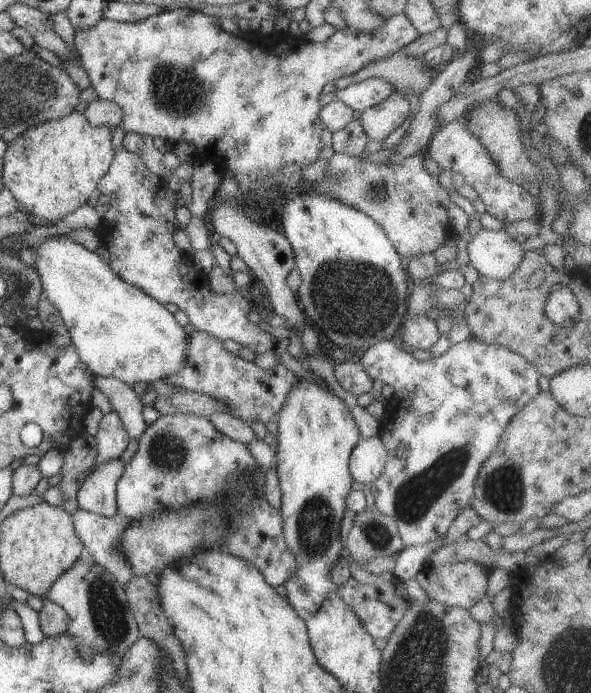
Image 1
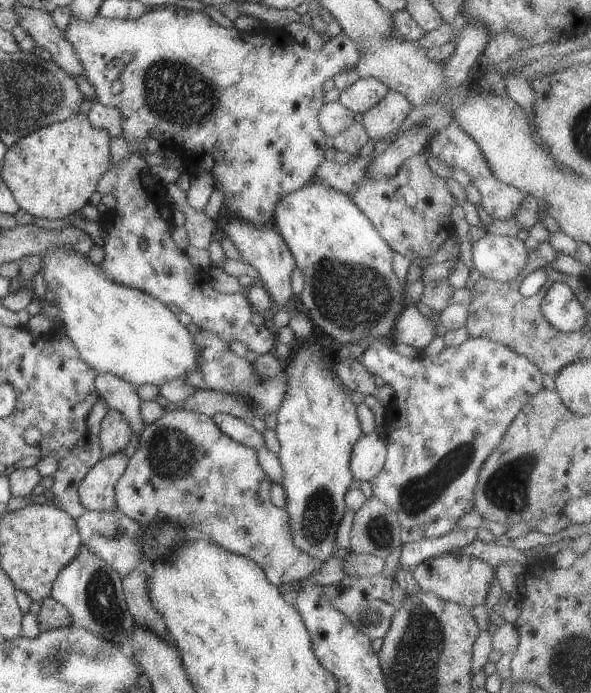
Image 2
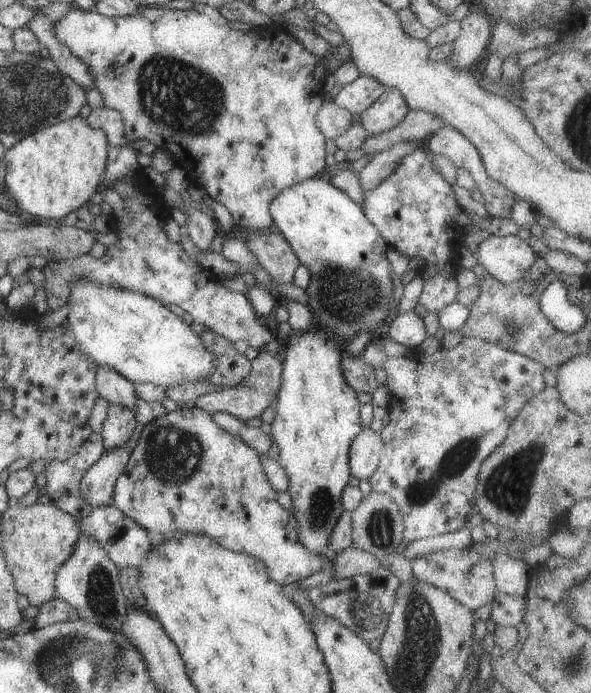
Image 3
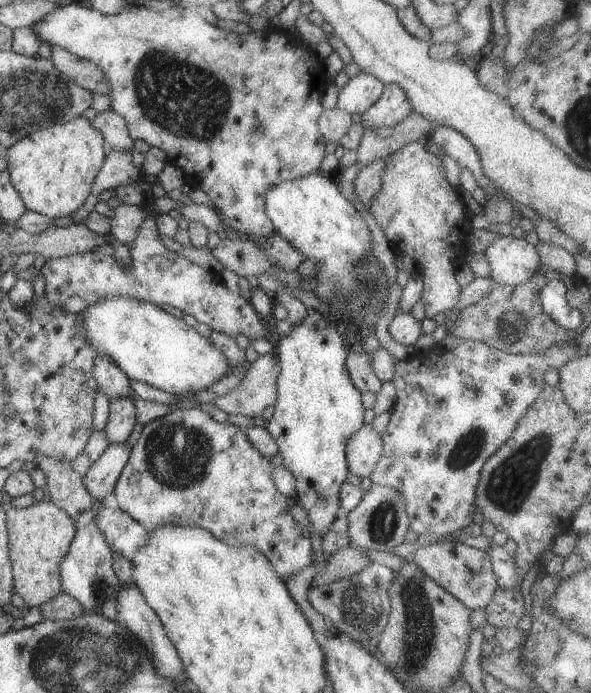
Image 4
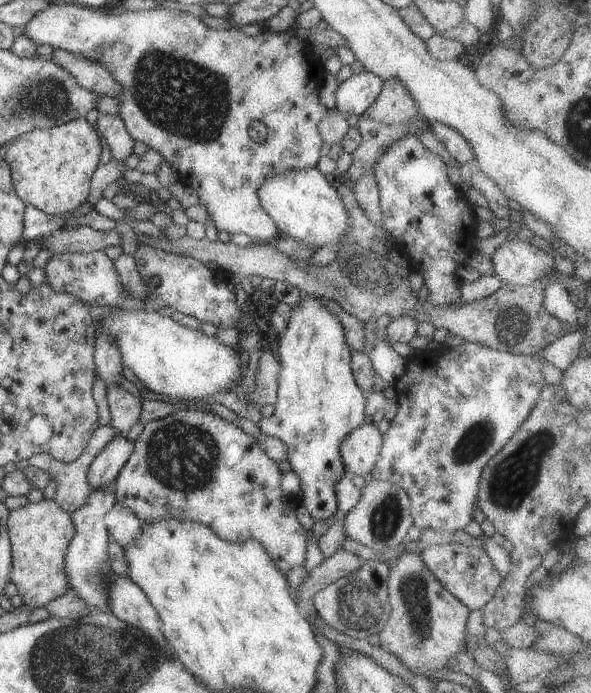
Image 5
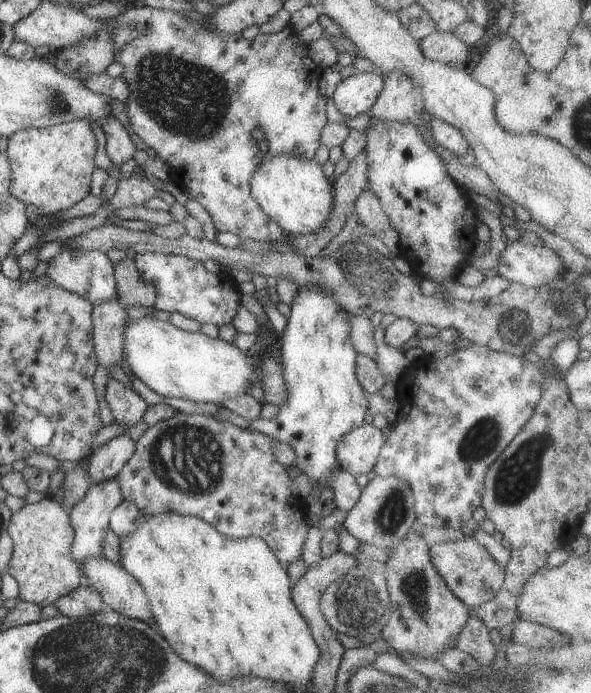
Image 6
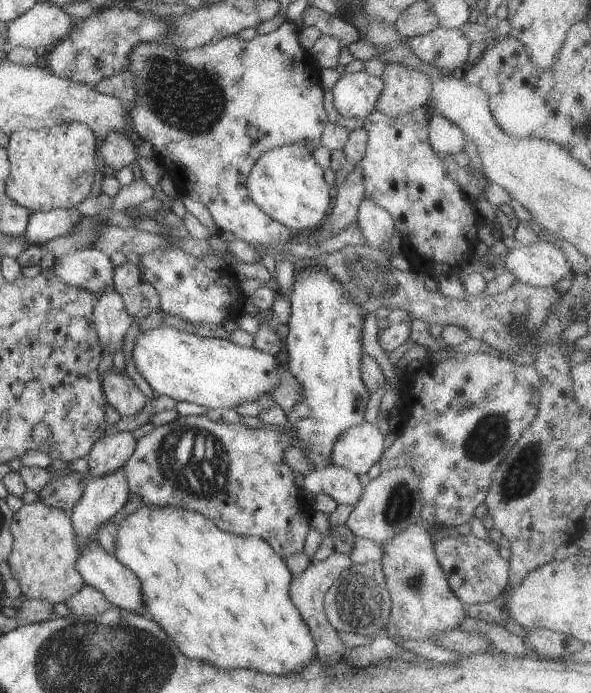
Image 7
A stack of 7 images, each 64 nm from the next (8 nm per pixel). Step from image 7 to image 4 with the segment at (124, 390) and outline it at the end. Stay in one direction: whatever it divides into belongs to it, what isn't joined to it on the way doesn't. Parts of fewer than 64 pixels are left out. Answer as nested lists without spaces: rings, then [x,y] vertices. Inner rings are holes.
[[[128,396],[110,398],[109,418],[104,429],[108,442],[126,442],[136,422],[136,406]]]

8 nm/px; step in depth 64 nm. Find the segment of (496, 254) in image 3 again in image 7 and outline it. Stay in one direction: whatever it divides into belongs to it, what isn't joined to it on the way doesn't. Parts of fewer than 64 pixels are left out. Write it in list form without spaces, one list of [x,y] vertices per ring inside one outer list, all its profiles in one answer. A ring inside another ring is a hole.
[[[538,241],[529,245],[517,243],[514,248],[508,249],[504,264],[506,264],[505,269],[502,269],[501,272],[508,270],[518,278],[518,281],[536,287],[555,285],[559,280],[566,278],[573,272],[572,266],[562,249],[546,241]]]

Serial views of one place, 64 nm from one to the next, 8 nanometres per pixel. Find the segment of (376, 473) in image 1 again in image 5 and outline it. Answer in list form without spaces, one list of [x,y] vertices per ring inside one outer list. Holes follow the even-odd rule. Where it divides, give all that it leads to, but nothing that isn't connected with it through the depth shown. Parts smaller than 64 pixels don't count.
[[[374,423],[355,428],[340,444],[346,474],[366,476],[374,468],[383,443],[383,434]]]

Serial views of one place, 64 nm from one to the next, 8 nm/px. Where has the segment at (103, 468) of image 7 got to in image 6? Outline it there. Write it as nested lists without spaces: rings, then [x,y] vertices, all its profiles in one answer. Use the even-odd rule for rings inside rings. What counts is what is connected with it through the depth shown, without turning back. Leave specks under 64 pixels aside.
[[[128,433],[118,435],[106,444],[100,444],[88,458],[87,476],[92,483],[115,478],[135,449],[135,442]]]

